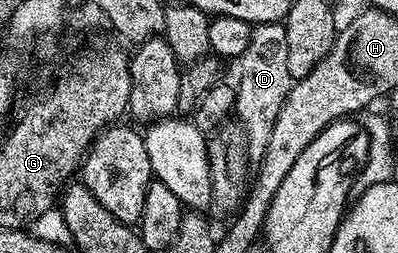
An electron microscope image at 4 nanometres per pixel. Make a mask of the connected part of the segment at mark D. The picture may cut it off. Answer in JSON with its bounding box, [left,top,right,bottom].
[235,22,289,160]

